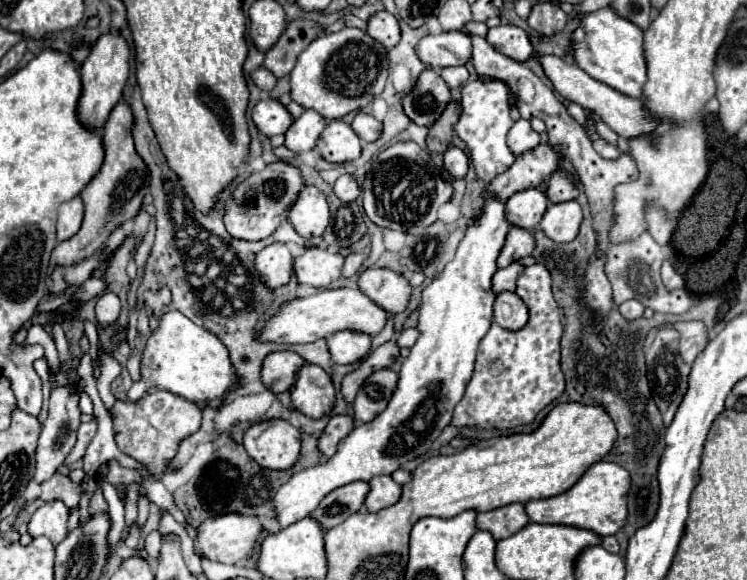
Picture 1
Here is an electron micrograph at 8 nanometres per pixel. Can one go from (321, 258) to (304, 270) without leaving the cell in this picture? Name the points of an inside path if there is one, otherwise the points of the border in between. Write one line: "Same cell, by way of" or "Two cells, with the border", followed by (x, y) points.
Same cell, by way of (312, 267)

